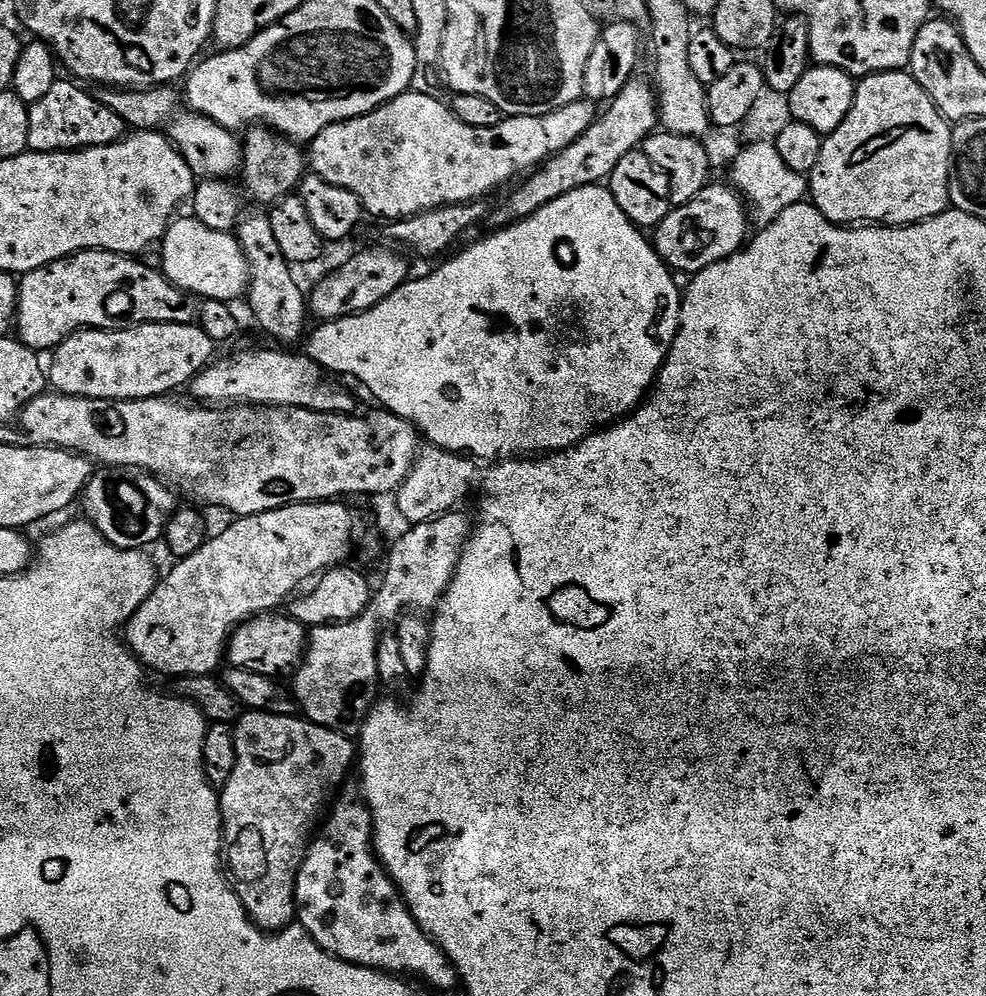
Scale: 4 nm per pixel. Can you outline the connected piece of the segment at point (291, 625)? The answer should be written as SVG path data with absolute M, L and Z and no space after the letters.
M280 614L254 616L232 631L226 649L226 660L231 667L276 678L281 675L279 672L291 673L299 665L308 647L309 629L292 619L291 615L276 615Z

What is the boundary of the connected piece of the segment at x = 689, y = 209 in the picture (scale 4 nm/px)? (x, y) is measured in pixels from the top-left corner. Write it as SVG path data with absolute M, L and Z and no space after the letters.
M709 183L690 202L673 207L655 229L656 252L677 273L695 274L714 266L740 251L749 239L750 213L740 193L724 184Z

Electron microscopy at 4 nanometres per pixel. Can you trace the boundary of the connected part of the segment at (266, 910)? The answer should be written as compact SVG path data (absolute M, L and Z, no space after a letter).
M245 711L234 725L234 746L234 774L230 774L230 782L226 782L219 793L220 819L224 833L222 856L236 896L248 911L252 923L265 934L275 934L297 919L296 871L300 869L308 852L318 821L325 815L326 805L333 799L332 791L343 782L344 775L351 764L353 767L358 752L353 741L344 737L341 732L318 726L307 718L250 711Z

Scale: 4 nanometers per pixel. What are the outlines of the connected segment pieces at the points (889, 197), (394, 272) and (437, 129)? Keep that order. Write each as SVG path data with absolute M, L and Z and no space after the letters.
M911 71L899 72L875 72L873 76L863 77L857 83L856 97L850 106L850 114L838 126L838 130L827 133L823 137L824 145L818 154L818 162L814 170L807 177L810 189L811 203L816 205L817 210L832 224L841 226L903 226L905 224L920 224L924 220L934 218L938 214L949 211L948 179L954 175L952 167L952 129L953 125L945 120L944 115L936 109L936 104L922 90L922 86L912 77Z
M395 247L392 248L368 248L365 252L350 257L337 272L322 277L313 286L312 292L310 288L307 293L307 311L311 315L313 312L320 322L337 320L343 316L356 316L359 312L370 310L378 306L378 302L390 298L394 290L401 288L410 279L407 262L395 252Z
M409 90L365 116L326 126L326 130L322 130L311 141L310 168L326 182L350 190L350 194L359 198L369 217L381 216L384 222L407 220L420 212L443 208L445 204L470 204L479 201L484 198L480 196L494 191L499 184L506 183L519 172L527 173L535 169L566 146L573 144L582 134L586 134L586 130L596 119L597 105L591 100L581 98L545 116L509 116L501 118L498 126L475 128L466 126L466 122L459 120L443 99Z

